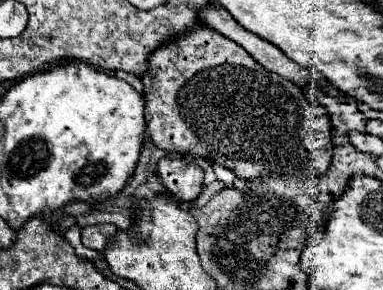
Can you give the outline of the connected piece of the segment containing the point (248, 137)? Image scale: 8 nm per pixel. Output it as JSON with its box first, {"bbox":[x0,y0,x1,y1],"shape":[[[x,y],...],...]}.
{"bbox":[140,25,332,181],"shape":[[[196,25],[152,51],[148,71],[140,79],[144,83],[148,133],[160,149],[206,157],[232,169],[244,181],[272,173],[288,175],[304,163],[312,163],[318,173],[324,173],[332,161],[332,149],[320,149],[332,147],[332,129],[326,113],[322,111],[322,117],[314,117],[318,113],[316,103],[306,105],[302,87],[266,71],[238,43],[212,31],[208,25]]]}

